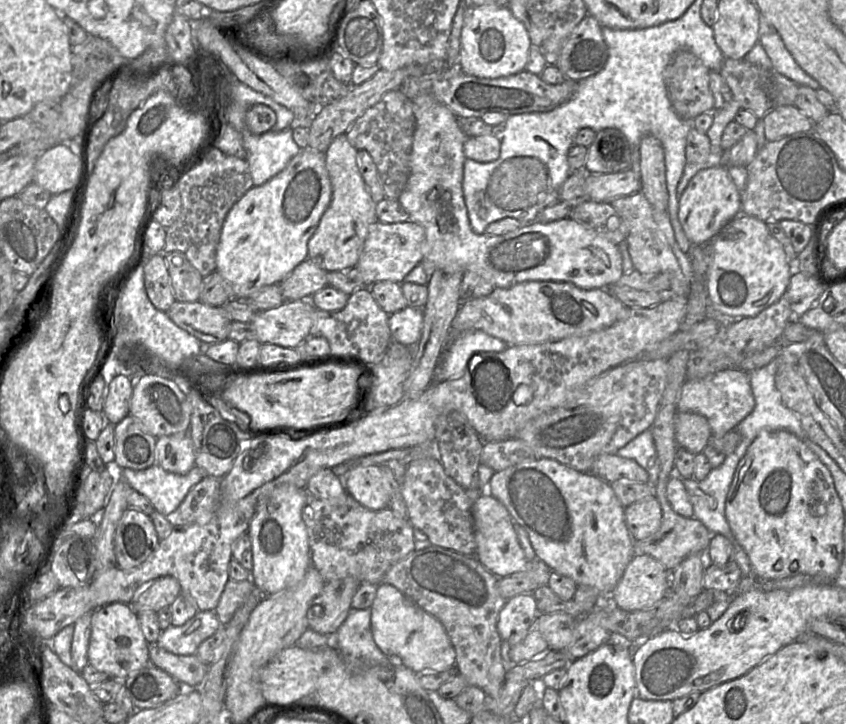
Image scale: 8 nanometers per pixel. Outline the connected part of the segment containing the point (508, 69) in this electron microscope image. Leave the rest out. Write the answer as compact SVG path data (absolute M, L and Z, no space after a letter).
M506 4L471 6L462 33L459 67L467 75L495 79L517 74L526 70L532 43L525 25L509 10Z

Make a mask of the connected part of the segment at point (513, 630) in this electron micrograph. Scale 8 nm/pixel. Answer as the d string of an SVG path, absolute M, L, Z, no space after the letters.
M519 594L508 599L499 612L497 631L510 646L521 642L538 617L535 598L532 594Z

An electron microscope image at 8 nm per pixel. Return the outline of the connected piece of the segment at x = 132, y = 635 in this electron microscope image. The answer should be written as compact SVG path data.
M112 602L92 612L88 662L97 670L109 674L111 679L118 680L125 679L130 673L150 663L149 643L141 630L137 613L129 603Z

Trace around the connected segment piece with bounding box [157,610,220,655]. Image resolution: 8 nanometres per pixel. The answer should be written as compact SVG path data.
M215 610L197 611L184 625L170 625L162 630L157 644L176 655L194 655L199 645L212 636L219 626Z

